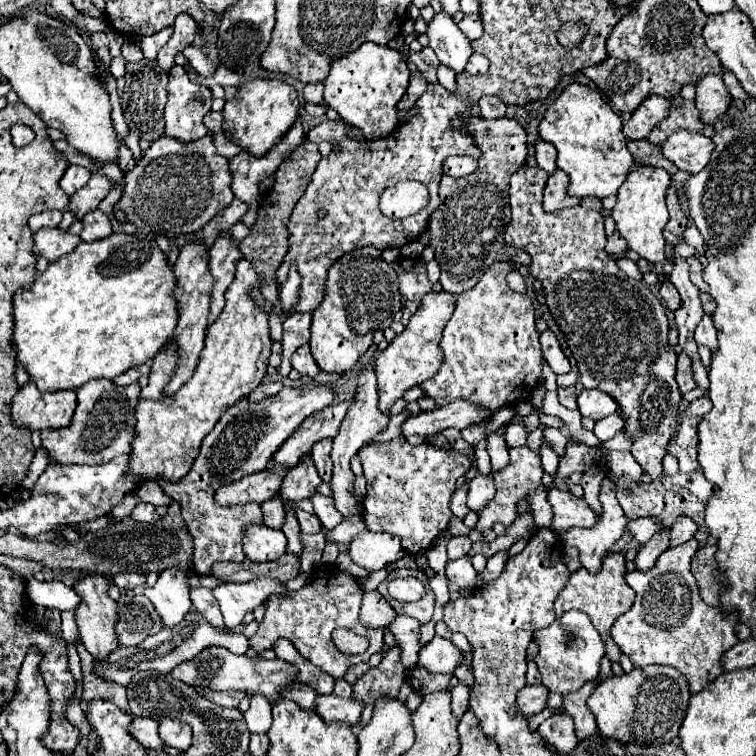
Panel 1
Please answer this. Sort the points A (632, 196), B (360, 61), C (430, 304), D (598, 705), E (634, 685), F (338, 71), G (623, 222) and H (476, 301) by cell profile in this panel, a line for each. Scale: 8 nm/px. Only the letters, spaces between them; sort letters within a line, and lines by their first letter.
A G
B F
C
D E
H

